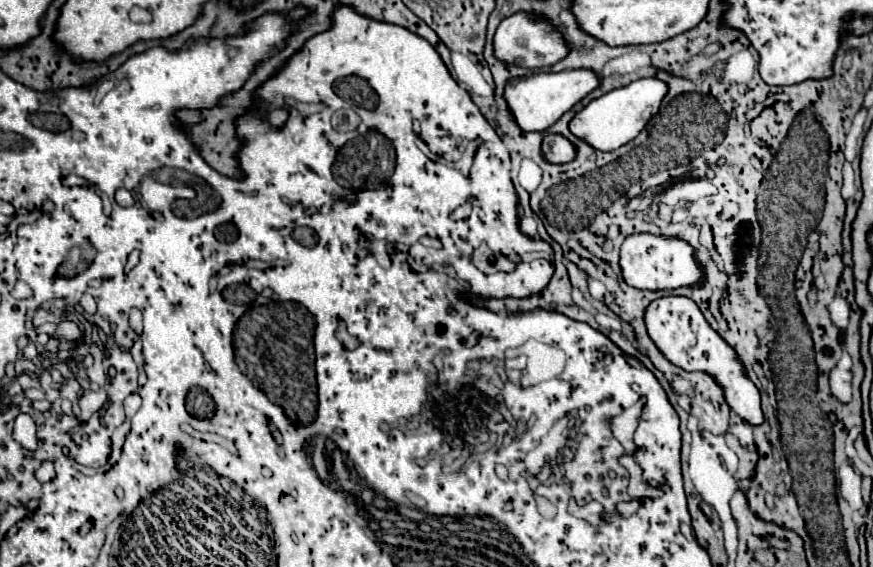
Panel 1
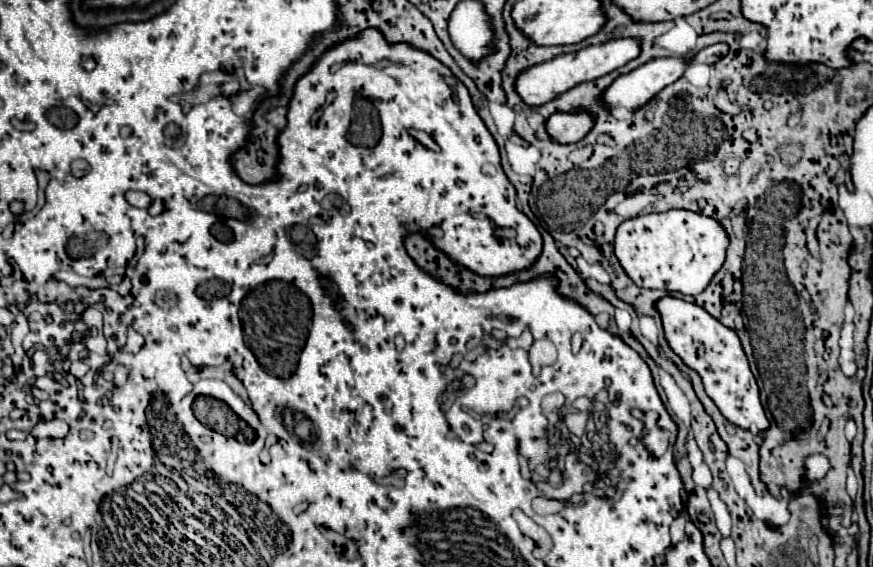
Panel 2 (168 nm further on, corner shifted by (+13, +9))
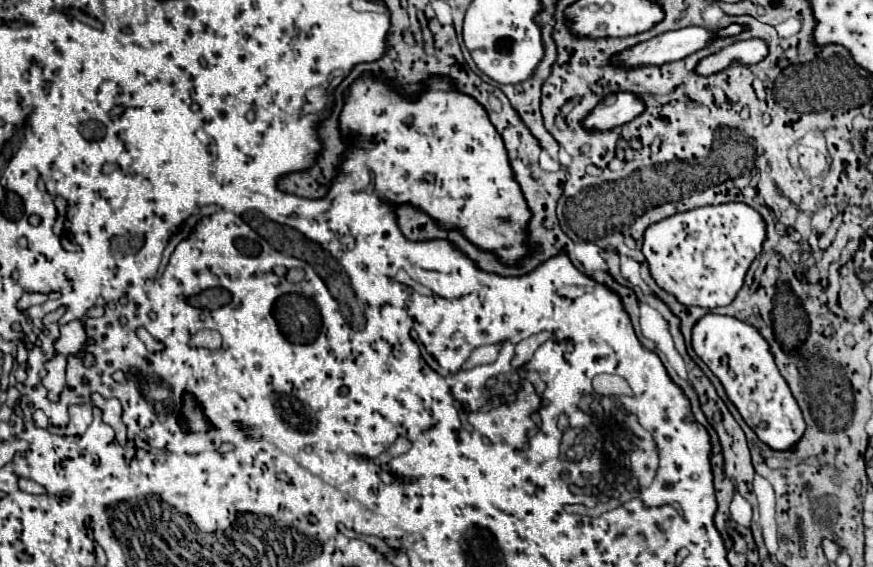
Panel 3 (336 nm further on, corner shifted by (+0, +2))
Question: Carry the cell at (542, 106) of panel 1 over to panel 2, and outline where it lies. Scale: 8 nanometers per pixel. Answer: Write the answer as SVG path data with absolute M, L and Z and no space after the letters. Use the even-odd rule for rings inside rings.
M618 38L618 40L608 40L606 44L582 48L572 54L556 56L554 60L548 60L548 62L542 62L538 66L524 70L516 80L516 90L528 106L542 106L542 104L550 102L552 98L556 98L558 94L570 90L574 84L596 80L596 78L620 68L622 64L628 64L630 60L640 56L640 44L642 44L642 40L638 40L638 38Z

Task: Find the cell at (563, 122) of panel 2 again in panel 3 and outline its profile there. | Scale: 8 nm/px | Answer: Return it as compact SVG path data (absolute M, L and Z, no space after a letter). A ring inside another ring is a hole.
M631 93L607 95L599 105L581 121L585 131L611 131L629 123L643 111L643 101Z

